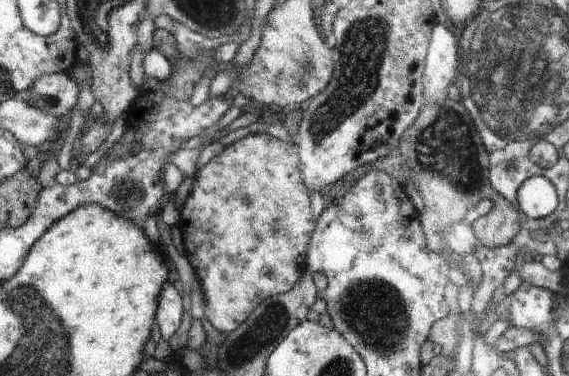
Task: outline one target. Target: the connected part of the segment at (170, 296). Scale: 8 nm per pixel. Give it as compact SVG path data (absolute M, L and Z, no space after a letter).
M167 283L161 289L158 296L158 307L156 309L157 327L161 332L161 337L169 341L175 331L181 325L181 319L184 312L182 294L177 285Z

